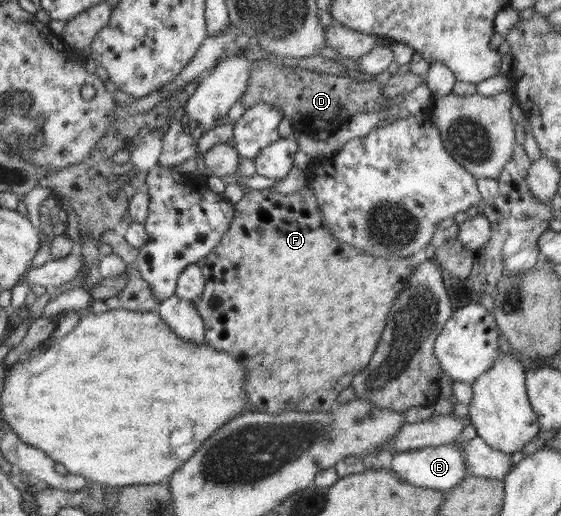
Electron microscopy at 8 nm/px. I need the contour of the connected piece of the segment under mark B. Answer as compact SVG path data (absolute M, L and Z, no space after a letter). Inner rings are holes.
M453 443L437 447L424 447L398 452L391 457L391 468L401 481L407 482L412 486L426 487L434 490L449 492L467 474L467 466L462 451Z

